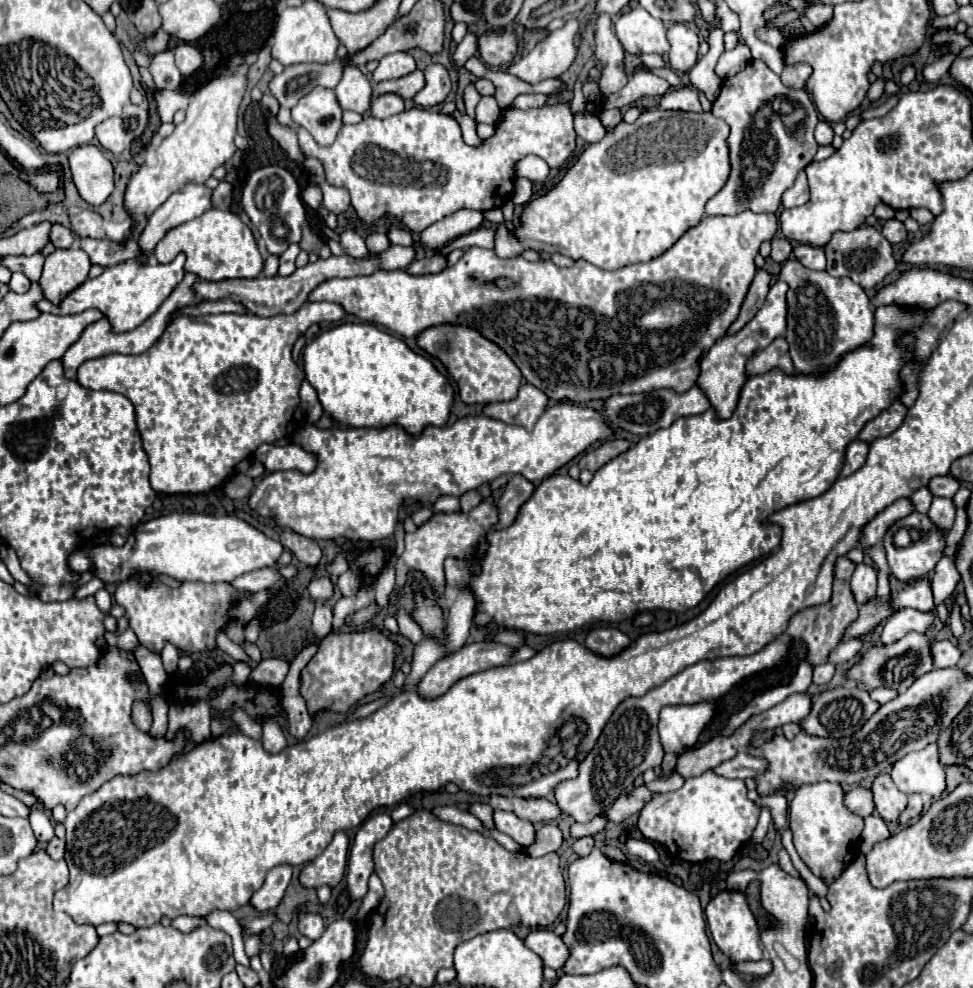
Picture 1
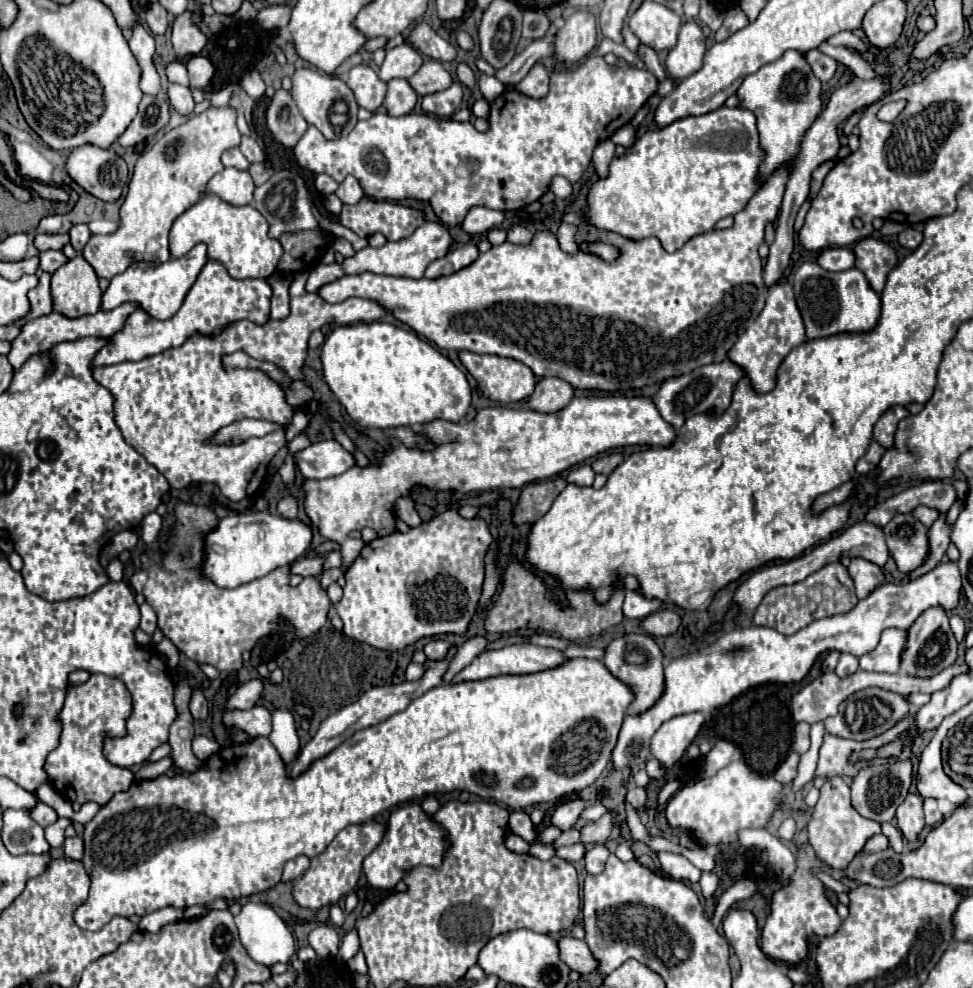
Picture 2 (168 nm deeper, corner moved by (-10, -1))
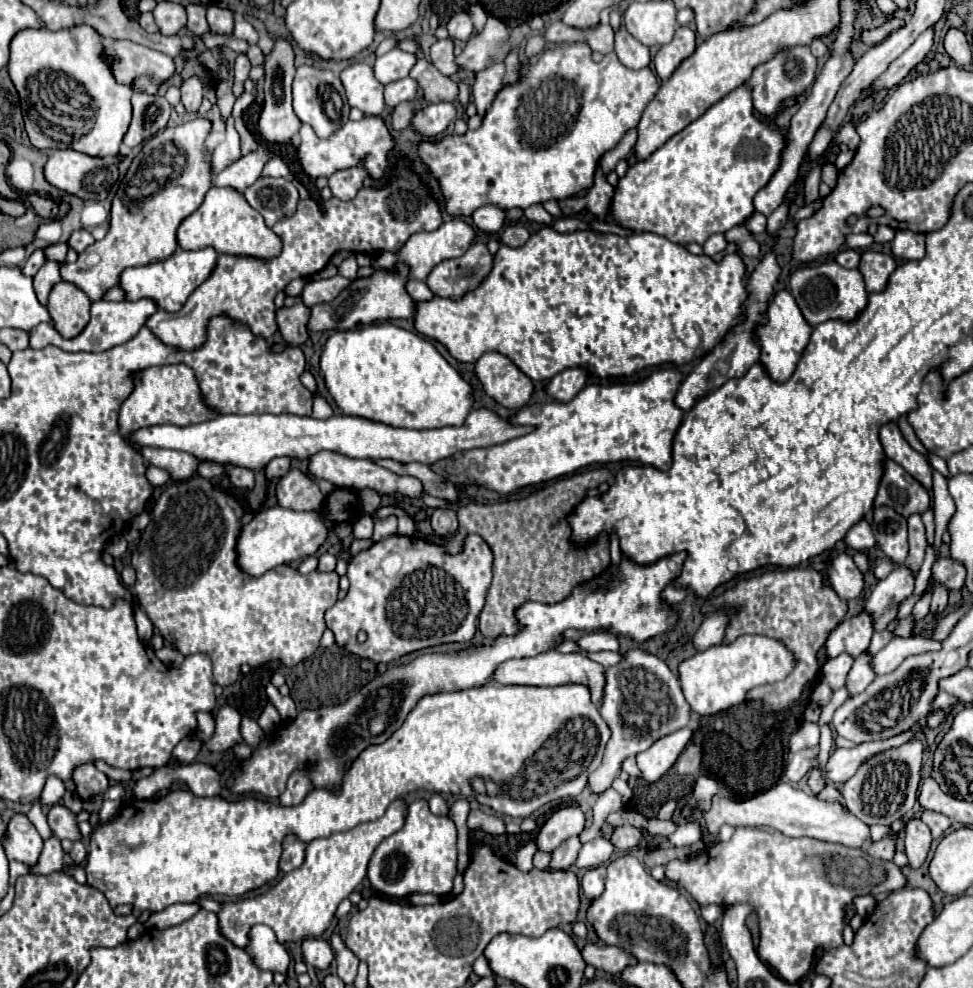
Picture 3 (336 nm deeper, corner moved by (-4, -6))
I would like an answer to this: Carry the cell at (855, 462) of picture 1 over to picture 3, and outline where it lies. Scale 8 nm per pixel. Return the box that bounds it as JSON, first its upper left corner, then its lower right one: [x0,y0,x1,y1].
[874,460,930,518]

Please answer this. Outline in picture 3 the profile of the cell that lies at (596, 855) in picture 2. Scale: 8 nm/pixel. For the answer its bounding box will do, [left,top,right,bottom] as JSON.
[582,866,606,902]

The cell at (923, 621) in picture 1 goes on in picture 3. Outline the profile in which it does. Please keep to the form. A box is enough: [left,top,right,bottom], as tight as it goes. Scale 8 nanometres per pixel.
[846,652,874,698]

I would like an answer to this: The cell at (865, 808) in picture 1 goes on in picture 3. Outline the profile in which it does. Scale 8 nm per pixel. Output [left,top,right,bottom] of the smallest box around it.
[842,738,924,824]

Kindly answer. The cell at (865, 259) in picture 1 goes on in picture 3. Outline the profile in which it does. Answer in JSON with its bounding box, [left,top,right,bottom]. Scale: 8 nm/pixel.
[858,252,896,294]

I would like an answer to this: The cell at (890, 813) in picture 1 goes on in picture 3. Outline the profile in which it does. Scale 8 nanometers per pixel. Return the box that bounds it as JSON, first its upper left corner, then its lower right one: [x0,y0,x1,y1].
[904,820,932,870]

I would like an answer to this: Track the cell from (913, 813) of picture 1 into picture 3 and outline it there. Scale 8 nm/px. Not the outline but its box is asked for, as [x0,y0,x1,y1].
[922,810,952,840]

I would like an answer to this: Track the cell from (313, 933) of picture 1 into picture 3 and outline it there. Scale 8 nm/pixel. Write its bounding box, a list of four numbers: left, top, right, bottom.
[302,938,334,970]

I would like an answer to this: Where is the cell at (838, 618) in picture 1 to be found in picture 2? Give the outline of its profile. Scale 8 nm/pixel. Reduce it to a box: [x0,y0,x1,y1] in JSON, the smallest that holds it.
[752,561,858,635]

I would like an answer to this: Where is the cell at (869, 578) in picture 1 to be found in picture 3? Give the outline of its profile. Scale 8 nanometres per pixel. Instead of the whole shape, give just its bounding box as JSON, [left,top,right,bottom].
[828,554,864,600]

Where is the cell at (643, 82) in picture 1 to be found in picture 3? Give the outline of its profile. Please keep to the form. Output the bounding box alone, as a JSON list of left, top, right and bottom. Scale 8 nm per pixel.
[614,26,650,70]

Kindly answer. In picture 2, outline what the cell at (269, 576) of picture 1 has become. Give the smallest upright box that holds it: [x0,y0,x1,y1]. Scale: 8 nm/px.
[290,557,324,577]

